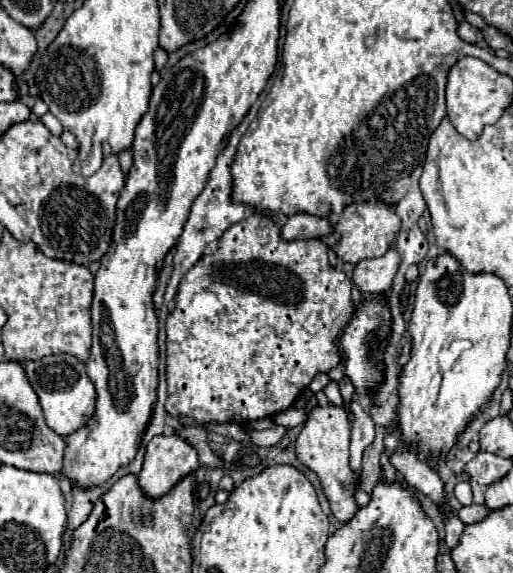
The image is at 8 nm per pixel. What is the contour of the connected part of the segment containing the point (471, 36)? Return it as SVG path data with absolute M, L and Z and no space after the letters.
M459 22L457 34L459 34L461 40L465 40L465 42L469 42L469 44L475 44L477 40L481 40L481 32L479 32L475 26L471 26L469 22Z

